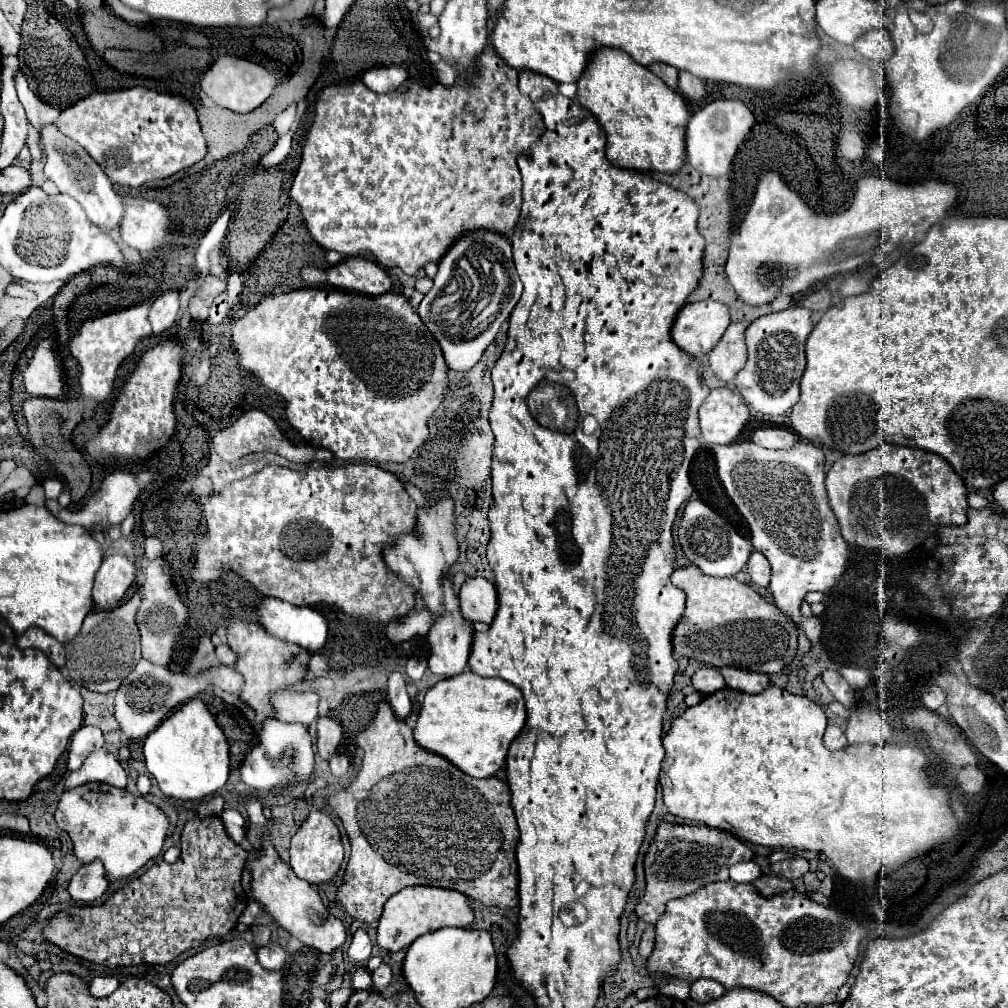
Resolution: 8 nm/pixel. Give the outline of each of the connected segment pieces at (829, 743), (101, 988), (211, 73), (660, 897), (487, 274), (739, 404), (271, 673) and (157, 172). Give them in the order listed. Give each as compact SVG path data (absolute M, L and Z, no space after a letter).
M829 725L827 731L825 731L825 737L823 737L823 745L825 745L827 749L831 749L831 751L837 751L837 749L847 747L849 743L847 743L847 737L845 737L845 733L843 733L841 727Z
M95 977L89 983L89 993L97 999L103 999L103 997L109 997L117 987L119 987L119 981L115 977Z
M235 55L219 57L213 63L213 67L207 73L203 73L203 77L201 77L201 91L207 93L219 107L225 107L235 113L249 113L249 111L257 109L273 93L275 85L277 85L277 79L271 71L267 71L265 67L261 67L253 61L235 57Z
M661 823L657 835L645 855L645 877L647 889L645 897L637 905L637 917L643 921L657 921L667 901L677 897L687 897L697 889L729 879L729 867L739 861L749 861L751 849L747 843L739 841L735 835L713 829L707 825L673 825Z
M471 231L439 261L433 287L423 297L417 313L439 341L449 369L469 371L511 315L521 291L523 285L513 265L509 239L491 231Z
M729 387L709 393L699 409L699 423L707 443L741 443L747 439L751 413L741 395Z
M237 617L229 619L227 637L229 637L229 647L239 653L239 661L235 663L235 669L245 677L245 687L241 697L255 711L255 727L259 731L263 721L275 719L271 693L289 689L295 683L303 683L307 679L311 653L297 643L289 643L269 635L269 631L265 631L259 623L249 623Z
M131 87L109 93L91 93L89 97L77 101L73 107L61 111L59 119L53 121L55 127L75 143L79 143L93 161L105 171L105 175L117 185L137 188L152 186L153 179L165 179L181 169L187 169L207 155L207 143L199 127L195 107L179 95L157 93L145 87Z

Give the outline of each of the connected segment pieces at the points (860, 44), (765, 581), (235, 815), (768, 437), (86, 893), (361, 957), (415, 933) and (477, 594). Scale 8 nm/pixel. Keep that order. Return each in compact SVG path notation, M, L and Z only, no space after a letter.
M885 27L867 31L865 35L861 35L861 39L857 39L853 47L861 57L877 63L883 63L889 59L889 55L893 55L893 41Z
M753 551L751 557L749 557L749 563L747 563L747 571L753 579L755 585L767 589L769 587L769 579L771 579L771 567L769 567L769 561L763 553L759 551Z
M225 809L225 811L221 813L221 821L223 821L223 825L225 825L227 835L229 835L235 843L239 843L239 841L245 837L245 819L243 819L243 815L241 815L239 811L235 811L235 809Z
M759 427L751 433L751 441L767 449L793 449L801 437L781 427Z
M93 861L89 865L83 865L73 875L73 879L67 885L67 891L75 901L95 901L107 891L107 887L109 881L105 879L101 861Z
M359 928L352 937L348 948L348 957L352 962L367 962L372 952L372 942L364 928Z
M407 887L395 893L383 909L377 925L377 945L387 951L403 951L407 949L419 935L443 929L443 927L469 927L475 915L469 905L467 895L439 889L439 887Z
M473 577L459 591L459 611L467 621L491 623L497 613L497 589L485 577Z

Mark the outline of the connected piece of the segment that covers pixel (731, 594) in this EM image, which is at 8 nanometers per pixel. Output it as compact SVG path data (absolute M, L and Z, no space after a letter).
M695 565L677 567L671 575L671 581L675 587L683 589L687 595L685 613L677 621L677 625L673 629L673 637L671 637L673 653L677 657L695 659L695 661L701 661L711 667L731 665L737 669L747 669L747 671L757 671L757 673L767 673L767 675L779 673L791 665L791 661L797 653L797 627L773 603L765 601L751 585L741 583L735 577L729 577L729 579L707 577Z

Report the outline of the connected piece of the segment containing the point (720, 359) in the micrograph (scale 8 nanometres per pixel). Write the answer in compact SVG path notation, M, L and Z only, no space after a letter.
M745 321L731 323L731 327L725 331L725 335L719 339L719 343L709 353L709 367L725 383L731 383L737 371L747 361L747 347L745 347L747 325L749 323Z

